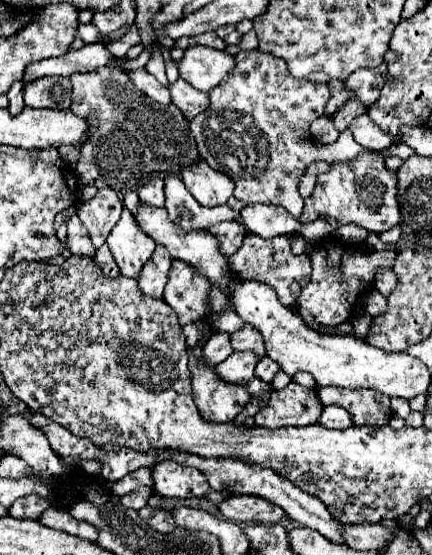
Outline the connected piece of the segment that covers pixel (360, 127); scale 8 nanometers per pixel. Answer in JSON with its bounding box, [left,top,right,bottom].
[349,114,393,150]

